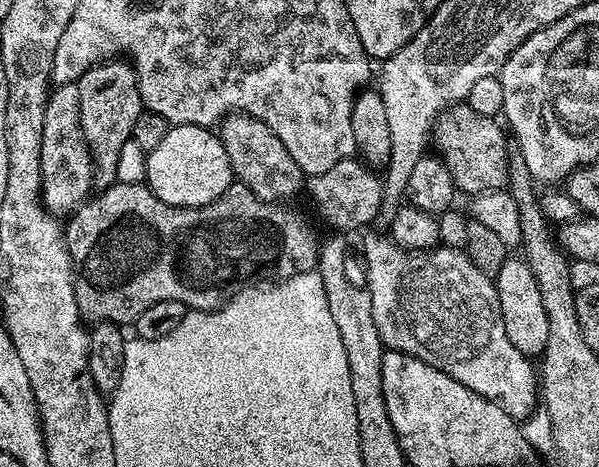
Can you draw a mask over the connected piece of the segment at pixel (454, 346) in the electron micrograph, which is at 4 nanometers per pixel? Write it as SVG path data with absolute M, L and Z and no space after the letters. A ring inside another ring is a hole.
M387 234L368 235L364 239L364 267L368 270L366 286L372 295L374 325L378 325L385 348L434 365L434 369L498 405L512 419L524 421L538 403L538 371L529 356L510 345L493 276L482 273L470 261L467 250L437 245L429 251L404 251Z

